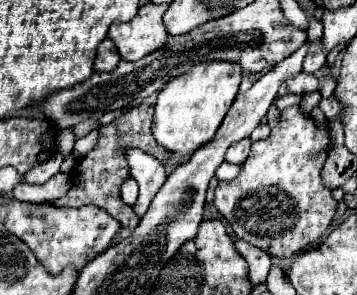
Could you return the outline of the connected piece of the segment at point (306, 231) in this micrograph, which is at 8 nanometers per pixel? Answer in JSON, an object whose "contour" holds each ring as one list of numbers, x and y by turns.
{"contour":[[298,106,286,108,278,126,272,128,272,136,252,144,242,172,230,182,218,182,214,206,240,240,266,250,270,256,294,258,324,236,336,212,338,202,320,180,328,150,328,128,304,116]]}

